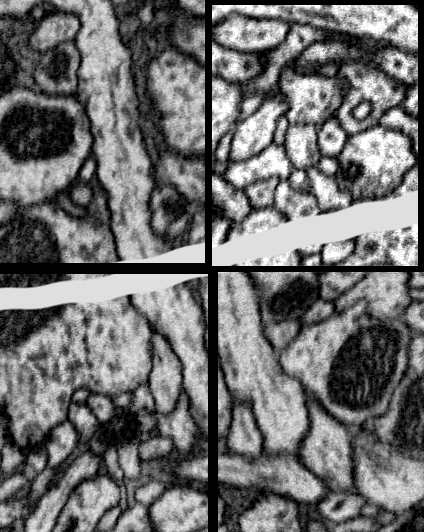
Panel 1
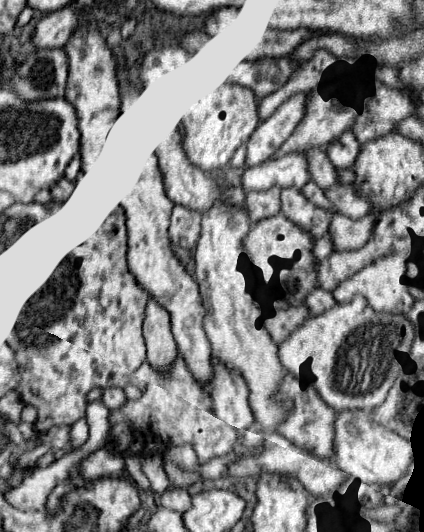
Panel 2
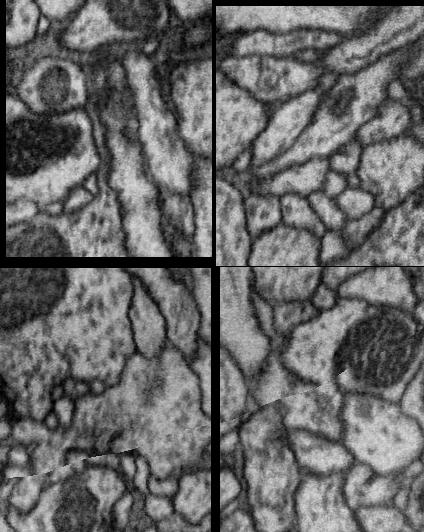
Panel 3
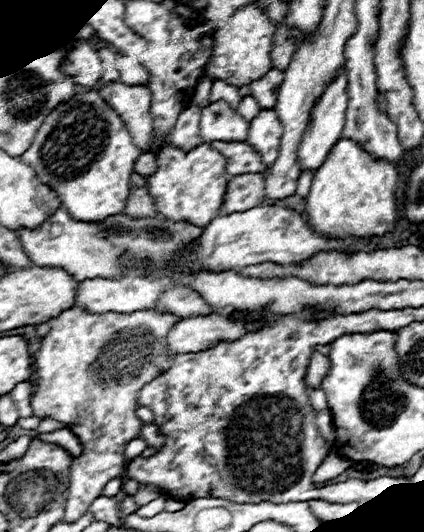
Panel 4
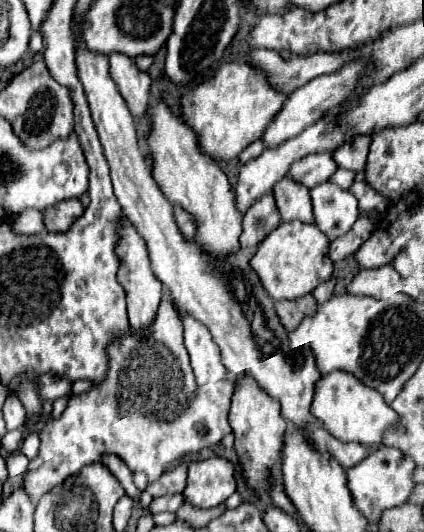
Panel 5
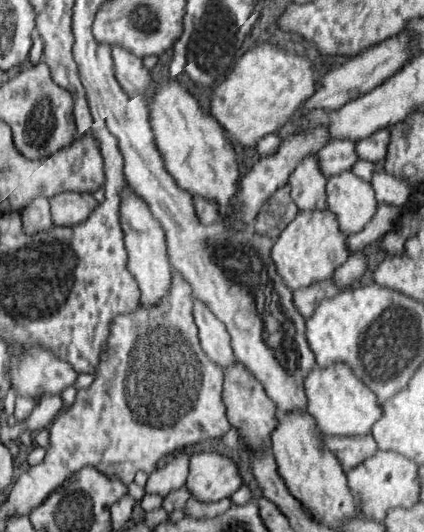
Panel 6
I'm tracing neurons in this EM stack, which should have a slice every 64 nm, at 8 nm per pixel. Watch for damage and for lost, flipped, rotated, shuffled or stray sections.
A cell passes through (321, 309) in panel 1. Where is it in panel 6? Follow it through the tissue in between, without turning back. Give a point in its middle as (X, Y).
(354, 270)

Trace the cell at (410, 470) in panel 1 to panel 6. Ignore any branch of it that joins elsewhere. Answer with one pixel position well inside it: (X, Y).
(344, 407)

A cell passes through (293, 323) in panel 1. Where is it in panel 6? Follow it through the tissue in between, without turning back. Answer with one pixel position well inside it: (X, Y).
(308, 300)

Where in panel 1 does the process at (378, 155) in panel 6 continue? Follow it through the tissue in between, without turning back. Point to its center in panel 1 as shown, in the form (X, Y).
(332, 138)

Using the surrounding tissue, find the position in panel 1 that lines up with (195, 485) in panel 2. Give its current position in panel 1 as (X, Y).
(168, 479)

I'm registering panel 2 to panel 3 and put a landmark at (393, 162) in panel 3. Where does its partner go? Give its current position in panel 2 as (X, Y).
(396, 156)

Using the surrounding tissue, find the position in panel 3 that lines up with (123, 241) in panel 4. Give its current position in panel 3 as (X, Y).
(265, 343)

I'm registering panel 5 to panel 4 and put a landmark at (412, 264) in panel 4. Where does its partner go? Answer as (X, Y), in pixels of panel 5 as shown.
(131, 83)

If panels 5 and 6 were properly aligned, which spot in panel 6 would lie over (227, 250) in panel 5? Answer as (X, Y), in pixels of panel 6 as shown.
(242, 241)

